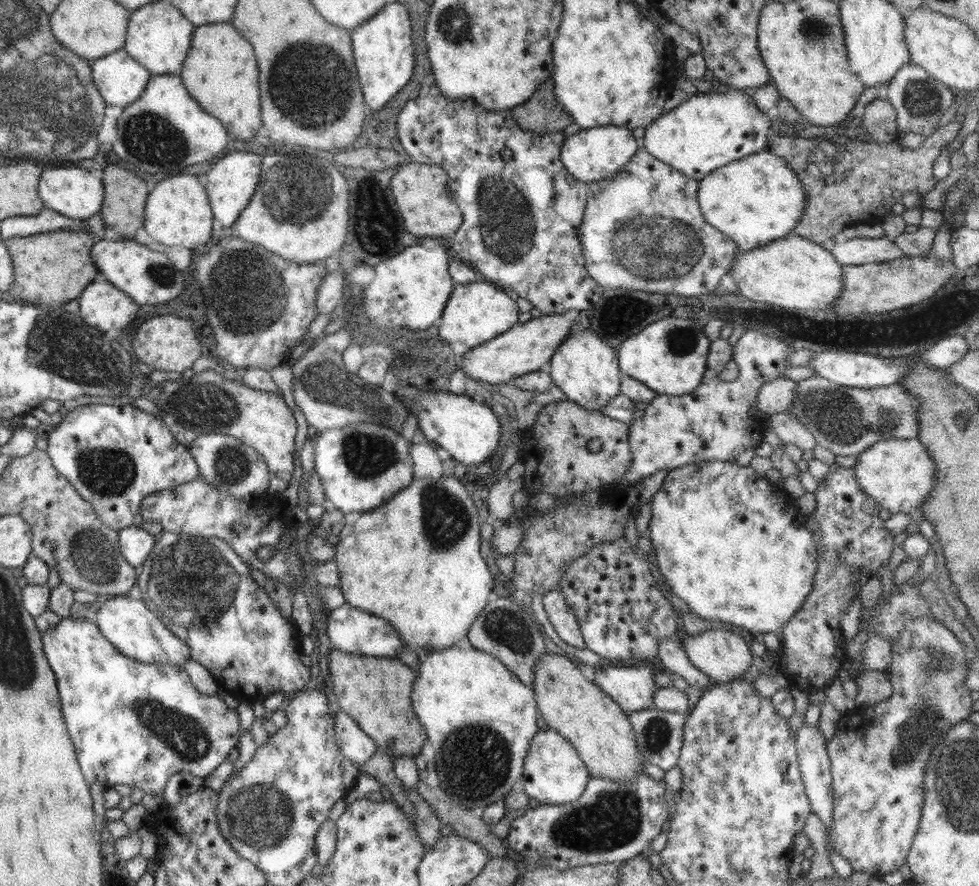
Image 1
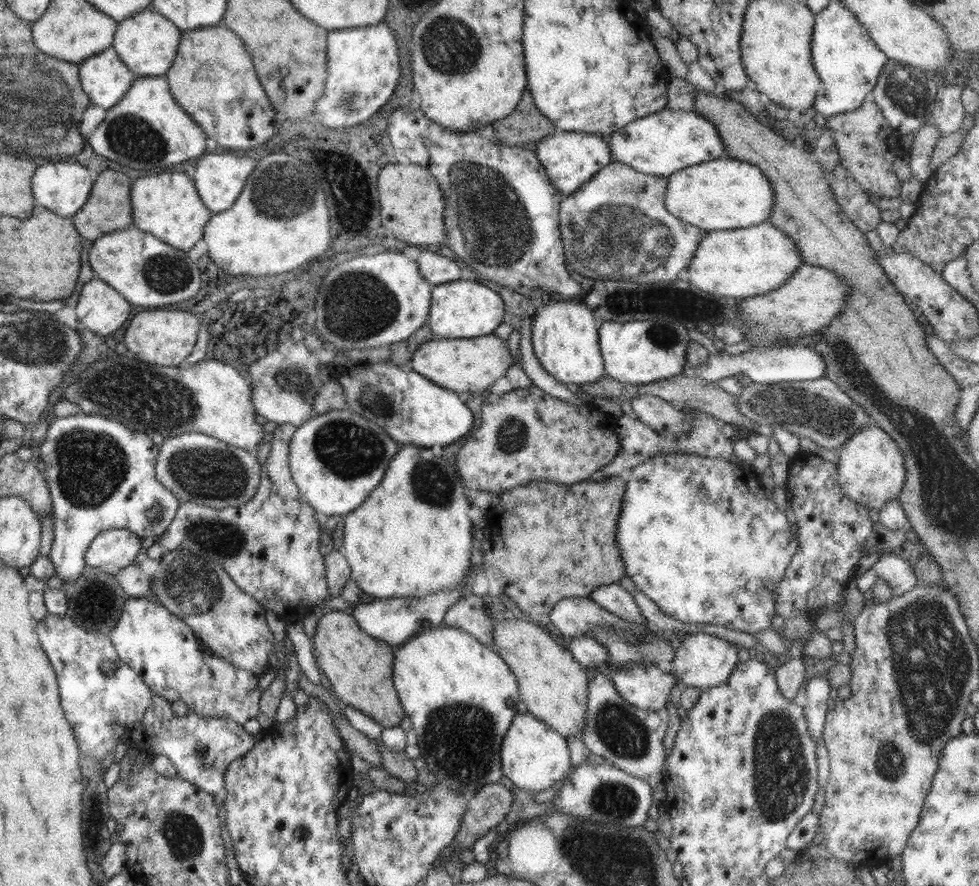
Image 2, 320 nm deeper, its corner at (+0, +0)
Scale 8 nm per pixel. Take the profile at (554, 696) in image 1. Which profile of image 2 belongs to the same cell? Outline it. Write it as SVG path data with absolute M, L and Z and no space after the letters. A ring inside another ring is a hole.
M515 618L496 624L493 643L518 681L520 699L525 702L527 712L544 721L566 740L571 736L581 738L590 680L569 649L558 645L542 625Z

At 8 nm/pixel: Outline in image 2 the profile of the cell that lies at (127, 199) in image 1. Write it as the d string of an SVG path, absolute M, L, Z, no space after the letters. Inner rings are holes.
M106 170L102 174L94 177L93 187L86 204L82 206L80 212L71 218L82 236L82 240L95 241L102 234L133 226L133 216L131 207L130 178L122 172Z

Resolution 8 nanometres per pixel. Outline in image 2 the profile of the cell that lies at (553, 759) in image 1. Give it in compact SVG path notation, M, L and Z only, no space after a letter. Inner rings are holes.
M528 712L514 715L510 728L503 736L499 757L502 774L510 778L516 787L528 792L542 792L556 782L561 784L574 767L570 763L567 740Z

